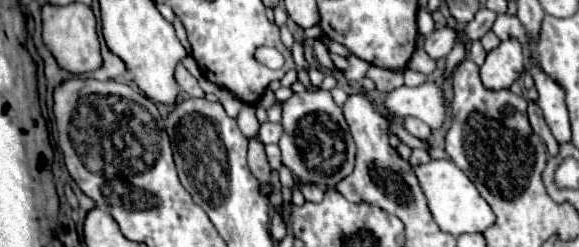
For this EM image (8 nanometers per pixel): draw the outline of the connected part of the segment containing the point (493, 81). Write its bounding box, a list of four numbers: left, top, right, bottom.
[480,38,524,90]

